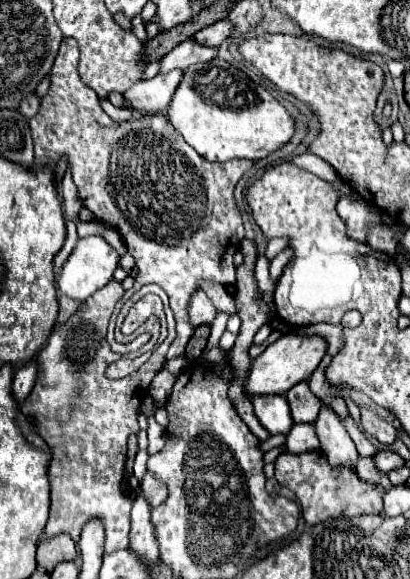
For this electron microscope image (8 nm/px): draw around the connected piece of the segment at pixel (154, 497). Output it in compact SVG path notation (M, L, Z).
M145 471L145 477L143 477L139 489L143 489L143 493L147 495L147 501L151 503L151 507L157 507L169 495L169 491L165 489L165 483L157 481L157 477L153 477L153 473L149 473L149 471Z

